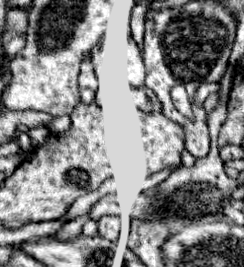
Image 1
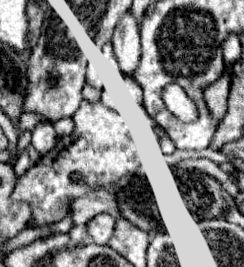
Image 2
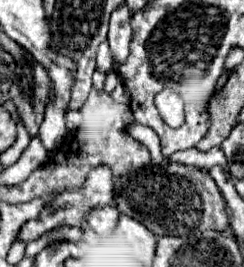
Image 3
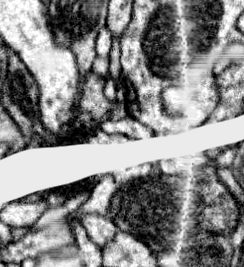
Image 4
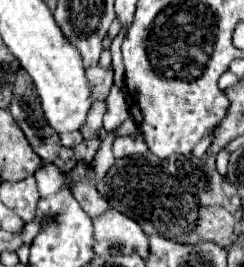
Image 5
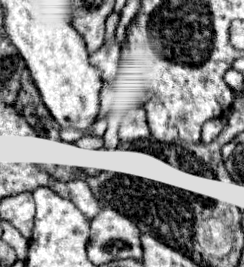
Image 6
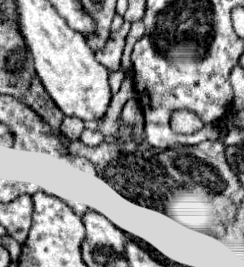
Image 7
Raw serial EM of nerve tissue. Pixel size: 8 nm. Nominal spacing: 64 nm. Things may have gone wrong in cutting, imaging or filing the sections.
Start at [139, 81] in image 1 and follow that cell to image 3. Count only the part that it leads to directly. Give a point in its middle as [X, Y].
[120, 33]

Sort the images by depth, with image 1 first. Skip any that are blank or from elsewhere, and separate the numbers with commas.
1, 2, 3, 4, 5, 6, 7

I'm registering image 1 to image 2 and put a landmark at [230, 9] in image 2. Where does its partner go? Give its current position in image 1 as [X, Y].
[243, 10]

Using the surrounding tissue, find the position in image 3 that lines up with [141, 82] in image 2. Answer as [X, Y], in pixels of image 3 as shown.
[132, 86]

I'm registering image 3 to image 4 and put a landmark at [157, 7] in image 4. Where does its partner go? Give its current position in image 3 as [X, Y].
[158, 14]

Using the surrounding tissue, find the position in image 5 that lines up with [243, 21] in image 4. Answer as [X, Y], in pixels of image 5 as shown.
[243, 33]

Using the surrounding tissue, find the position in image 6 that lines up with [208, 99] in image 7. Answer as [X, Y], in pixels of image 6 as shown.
[209, 100]

